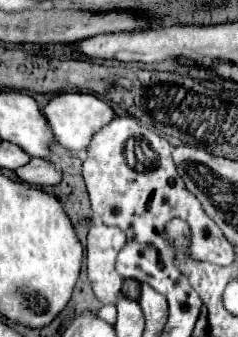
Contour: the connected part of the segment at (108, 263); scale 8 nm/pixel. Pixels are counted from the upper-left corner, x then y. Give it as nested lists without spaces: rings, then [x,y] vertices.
[[[93,226],[87,236],[87,272],[95,296],[103,304],[115,304],[123,278],[115,270],[115,258],[125,244],[125,234],[111,226]]]

